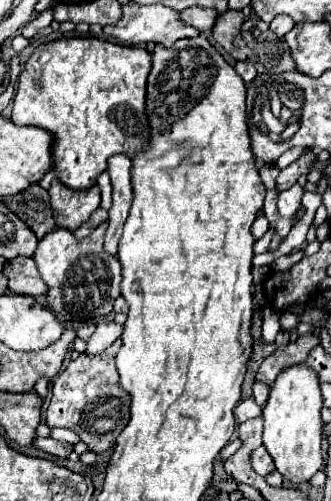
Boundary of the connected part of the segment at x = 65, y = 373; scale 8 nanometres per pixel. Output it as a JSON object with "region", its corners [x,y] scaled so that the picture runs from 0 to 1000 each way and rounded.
{"region":[[[353,677],[299,709],[239,709],[215,721],[166,756],[154,772],[154,804],[136,824],[148,852],[196,852],[227,860],[269,900],[311,904],[347,888],[353,868],[390,840],[396,792],[360,768],[360,745],[347,737],[347,709],[366,693]]]}

